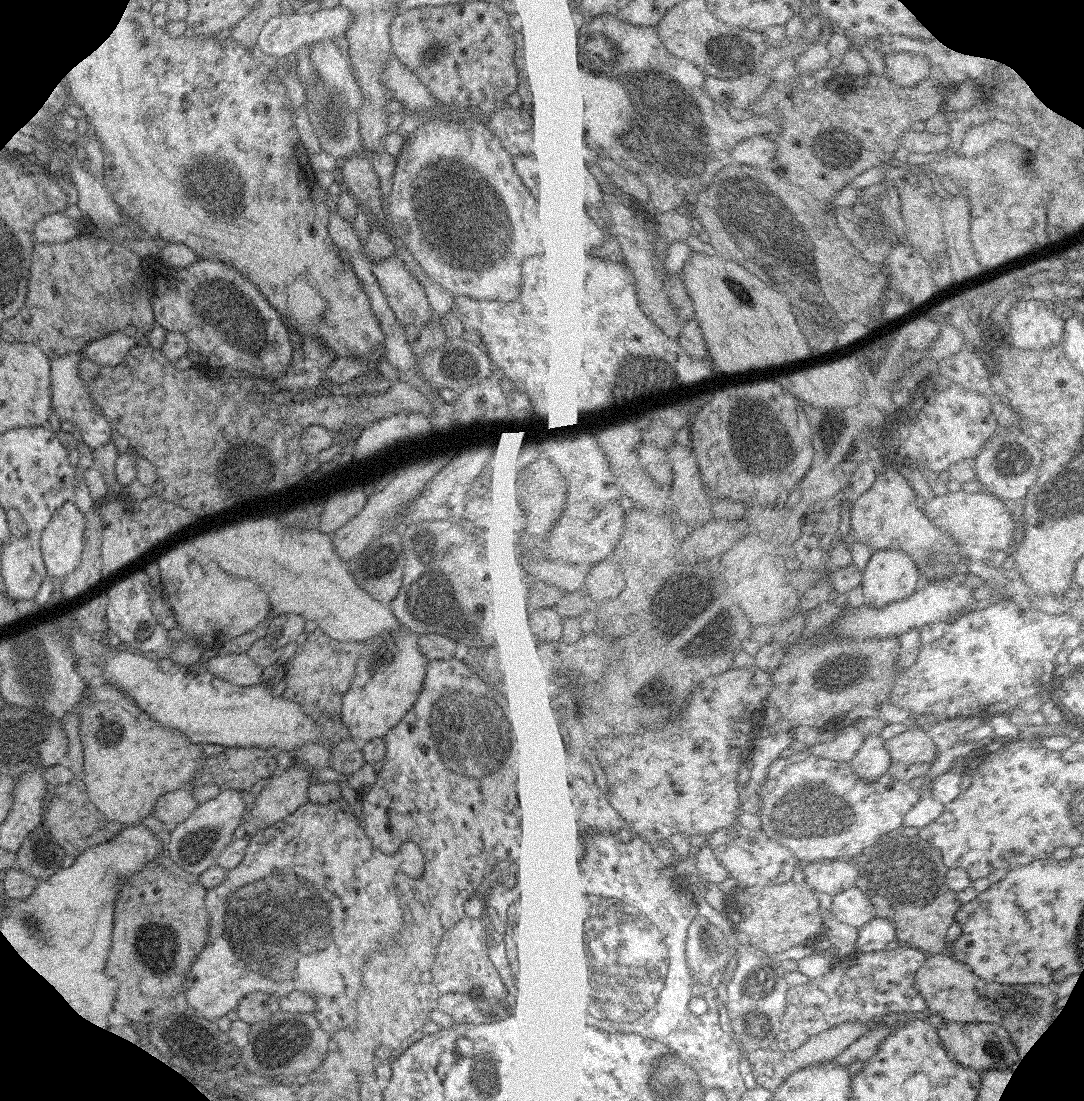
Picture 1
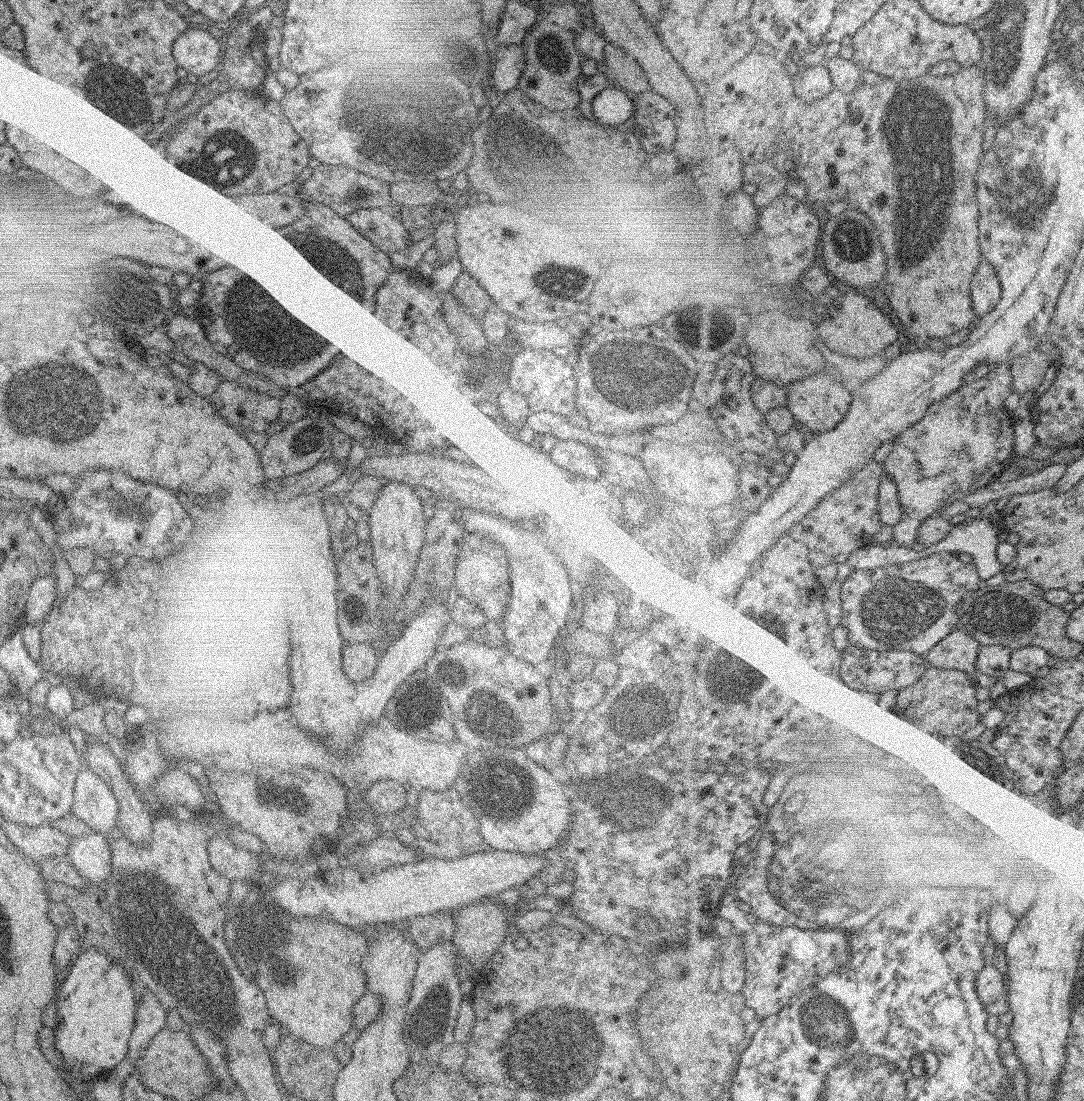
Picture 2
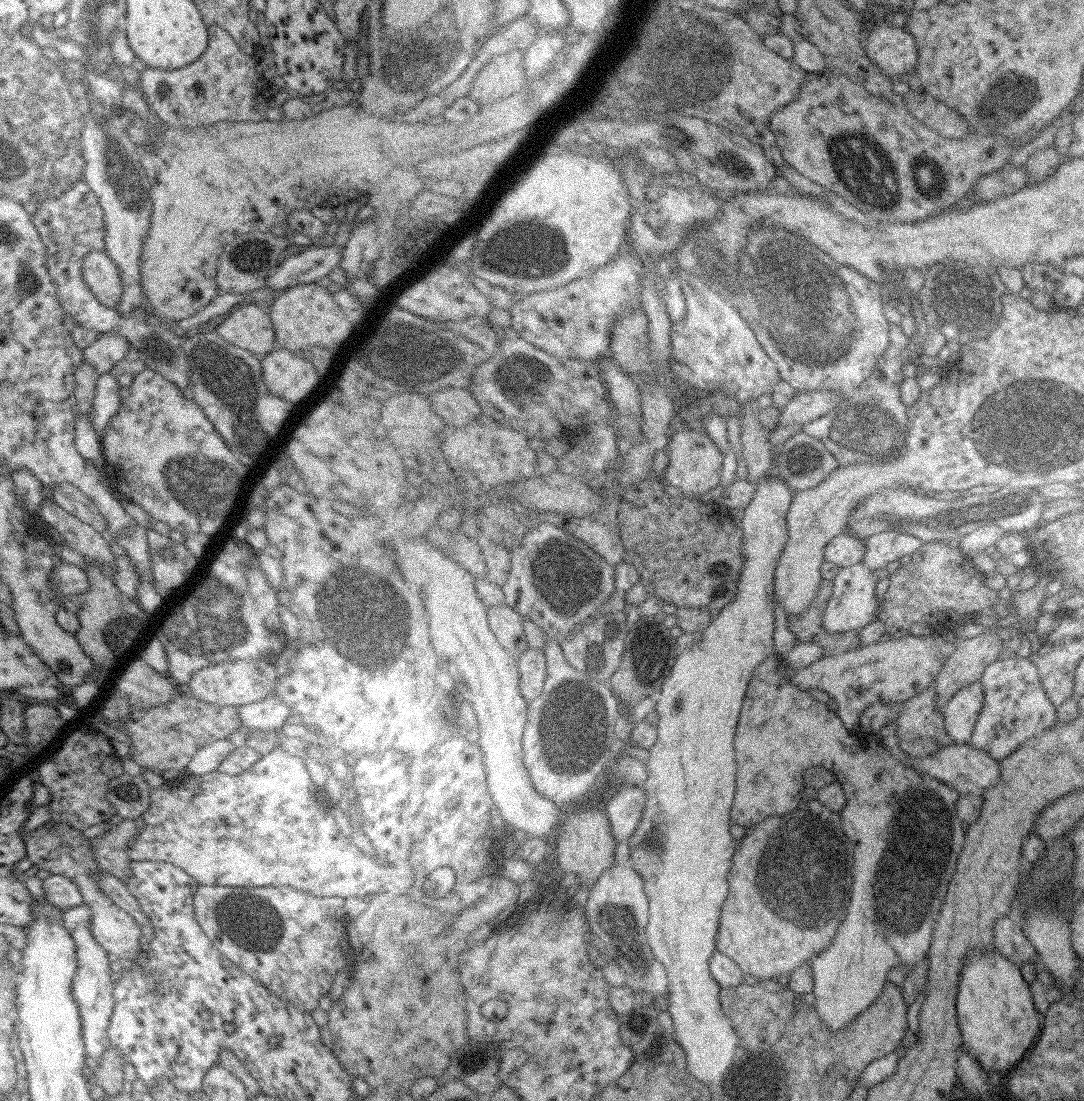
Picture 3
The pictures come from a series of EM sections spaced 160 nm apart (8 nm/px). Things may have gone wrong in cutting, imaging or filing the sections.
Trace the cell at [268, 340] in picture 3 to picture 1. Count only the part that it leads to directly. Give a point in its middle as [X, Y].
[981, 520]

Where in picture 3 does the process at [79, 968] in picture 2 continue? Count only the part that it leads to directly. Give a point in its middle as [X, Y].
[996, 1009]

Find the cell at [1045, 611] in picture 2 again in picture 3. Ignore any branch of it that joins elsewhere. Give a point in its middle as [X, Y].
[119, 637]

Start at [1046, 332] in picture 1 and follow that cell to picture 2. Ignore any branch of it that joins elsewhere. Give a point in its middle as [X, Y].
[812, 84]

